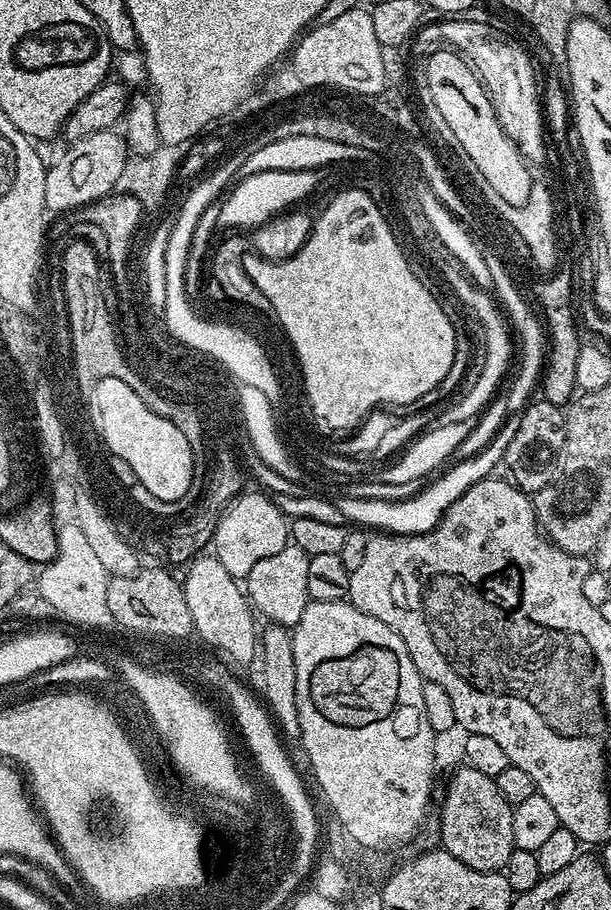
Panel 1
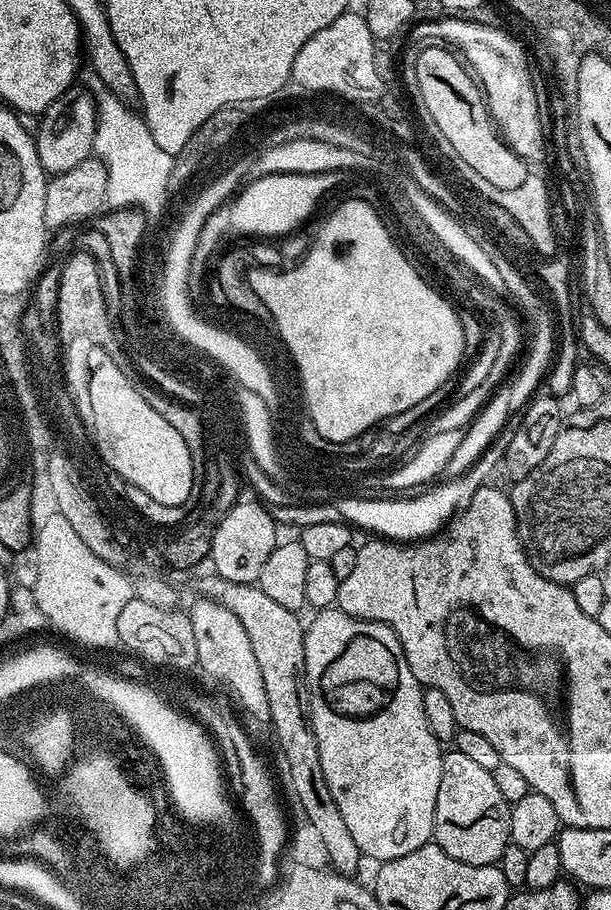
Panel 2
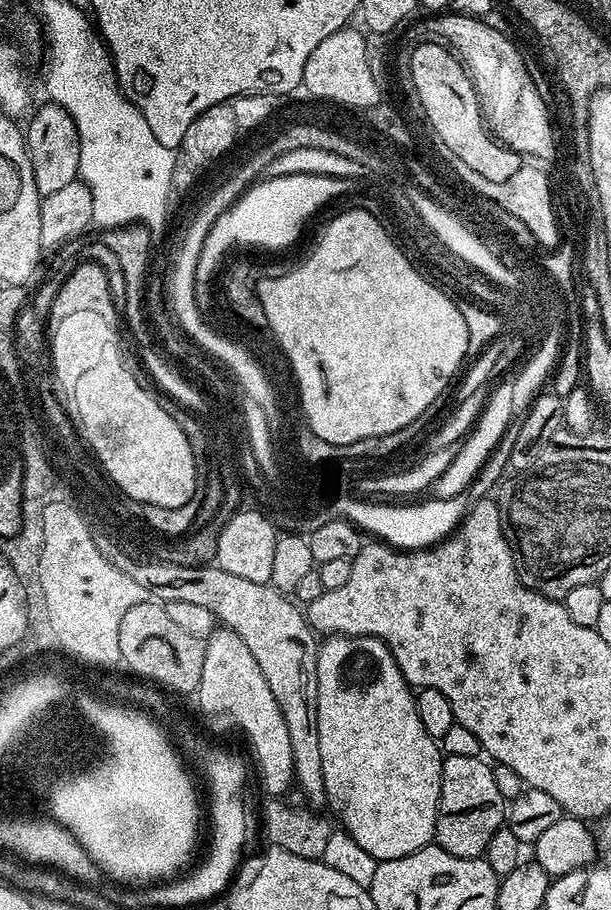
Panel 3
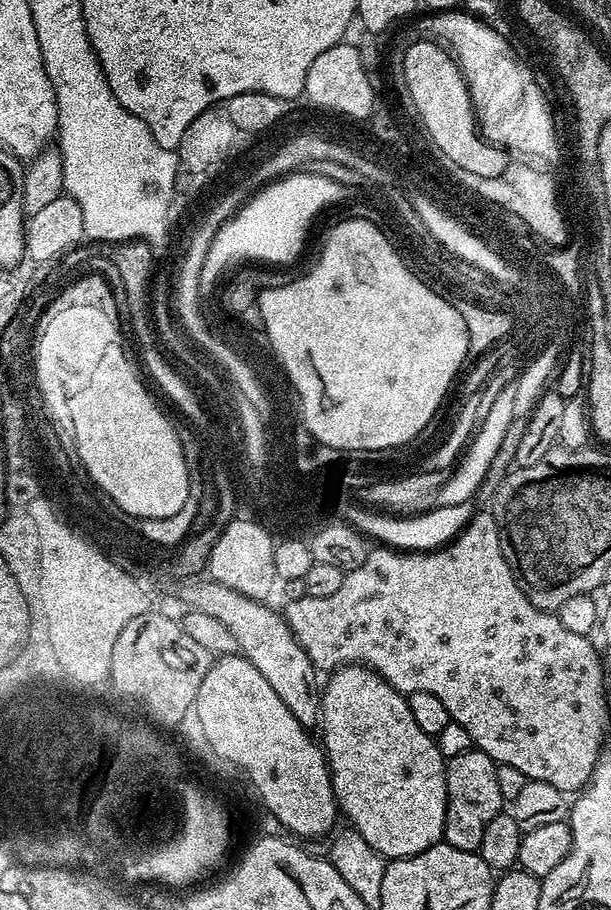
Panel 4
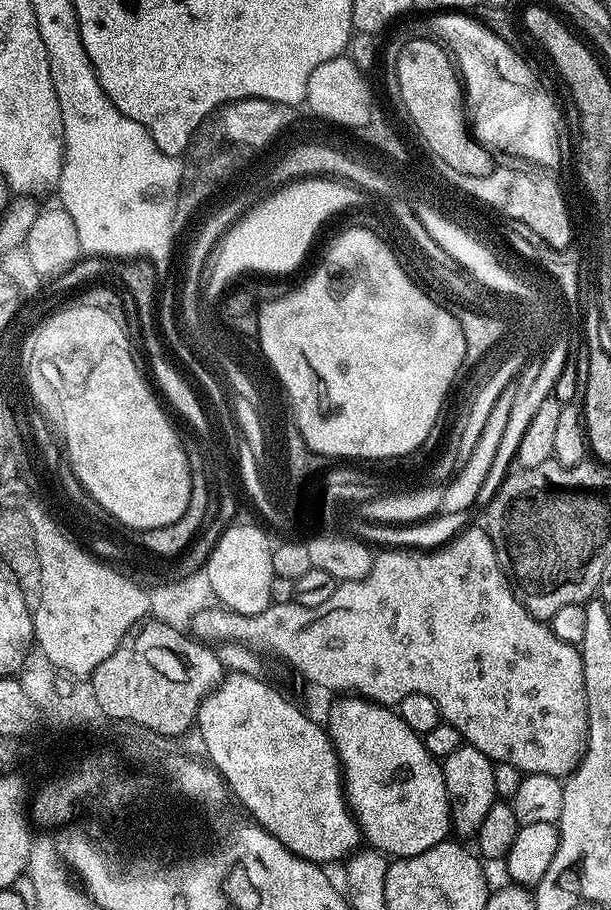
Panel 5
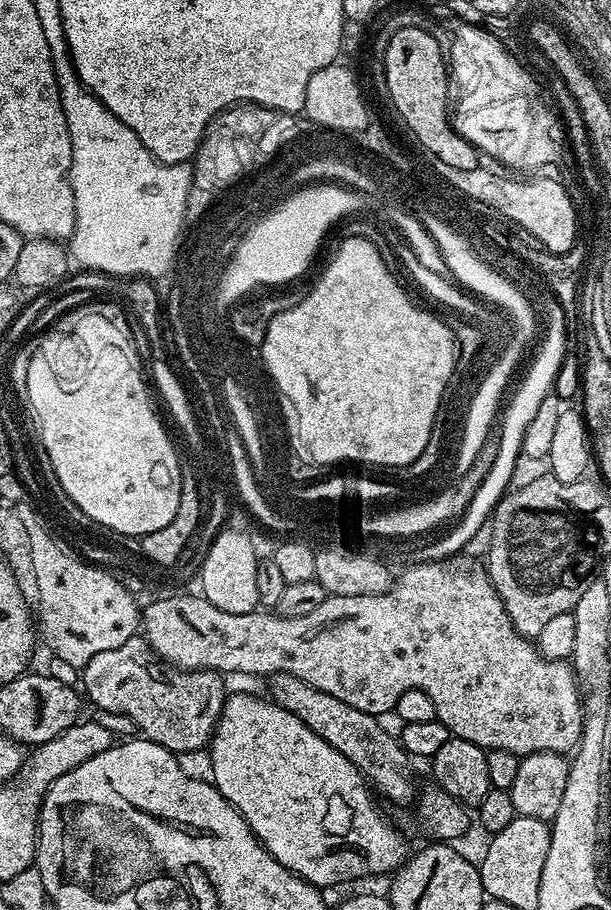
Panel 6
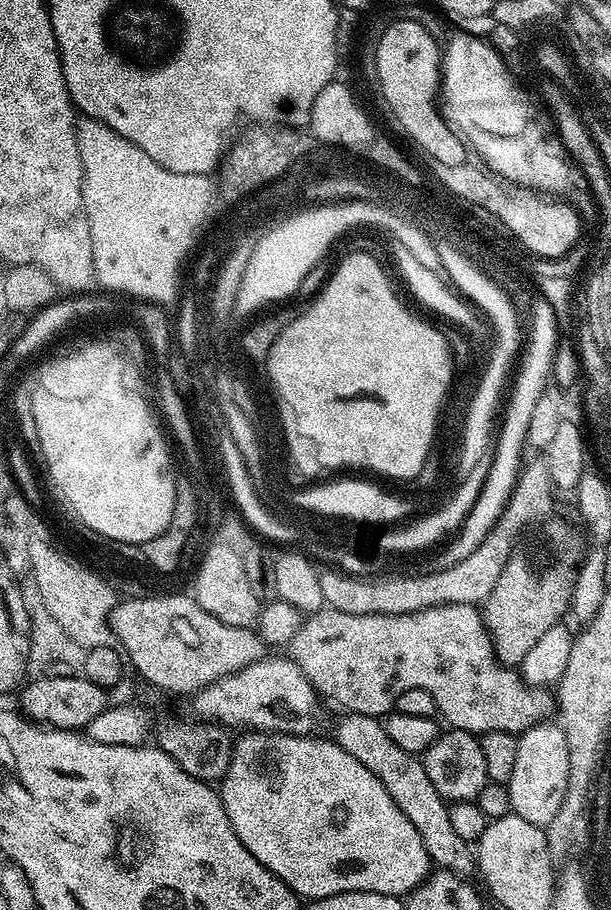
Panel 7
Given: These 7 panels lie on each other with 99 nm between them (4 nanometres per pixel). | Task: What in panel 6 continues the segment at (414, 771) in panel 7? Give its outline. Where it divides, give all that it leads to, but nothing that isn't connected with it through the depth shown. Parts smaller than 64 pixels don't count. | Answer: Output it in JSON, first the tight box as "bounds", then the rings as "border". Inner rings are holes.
{"bounds":[266,672,418,805],"border":[[[274,672],[270,674],[266,683],[273,703],[290,710],[296,717],[306,722],[306,726],[310,727],[314,734],[329,742],[359,769],[361,775],[370,781],[378,792],[380,790],[396,804],[411,805],[415,801],[418,787],[416,788],[412,780],[411,757],[401,746],[399,739],[393,733],[391,735],[377,717],[362,710],[355,710],[354,706],[349,706],[334,695],[326,694],[325,691],[302,682],[289,672]]]}

